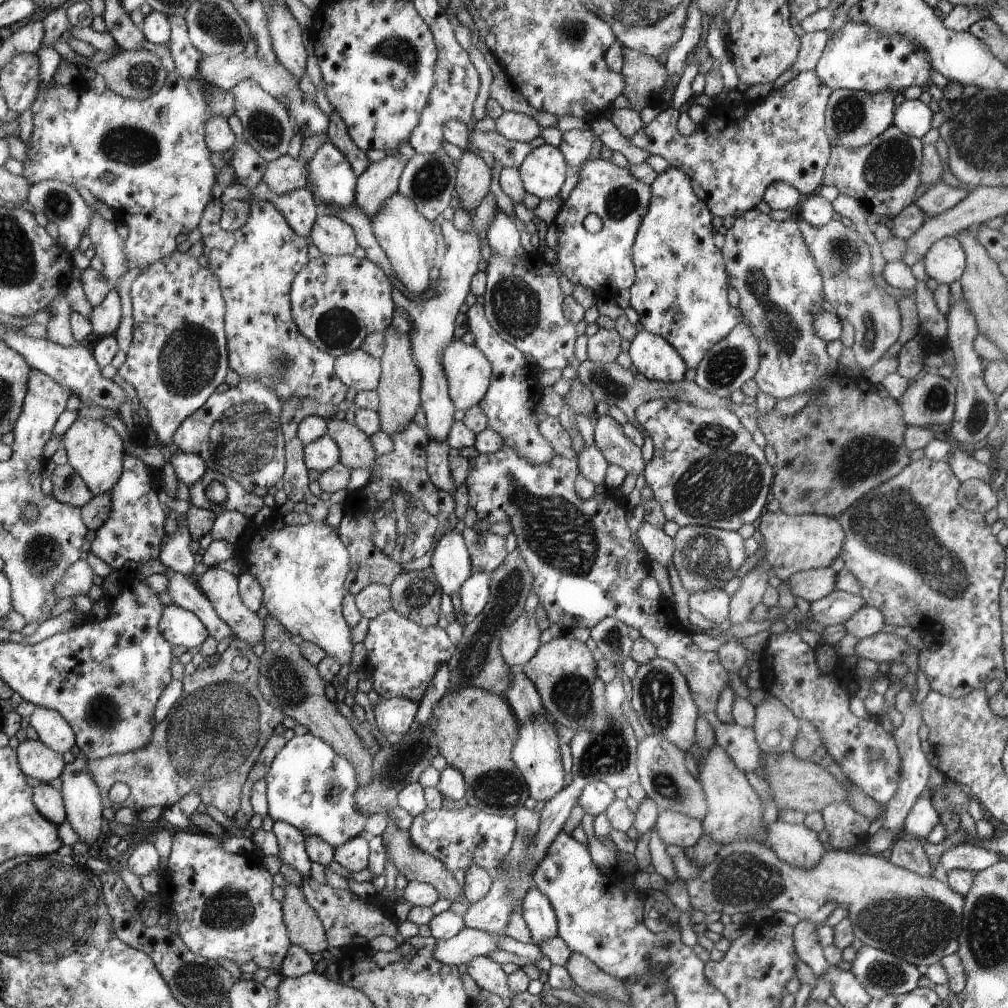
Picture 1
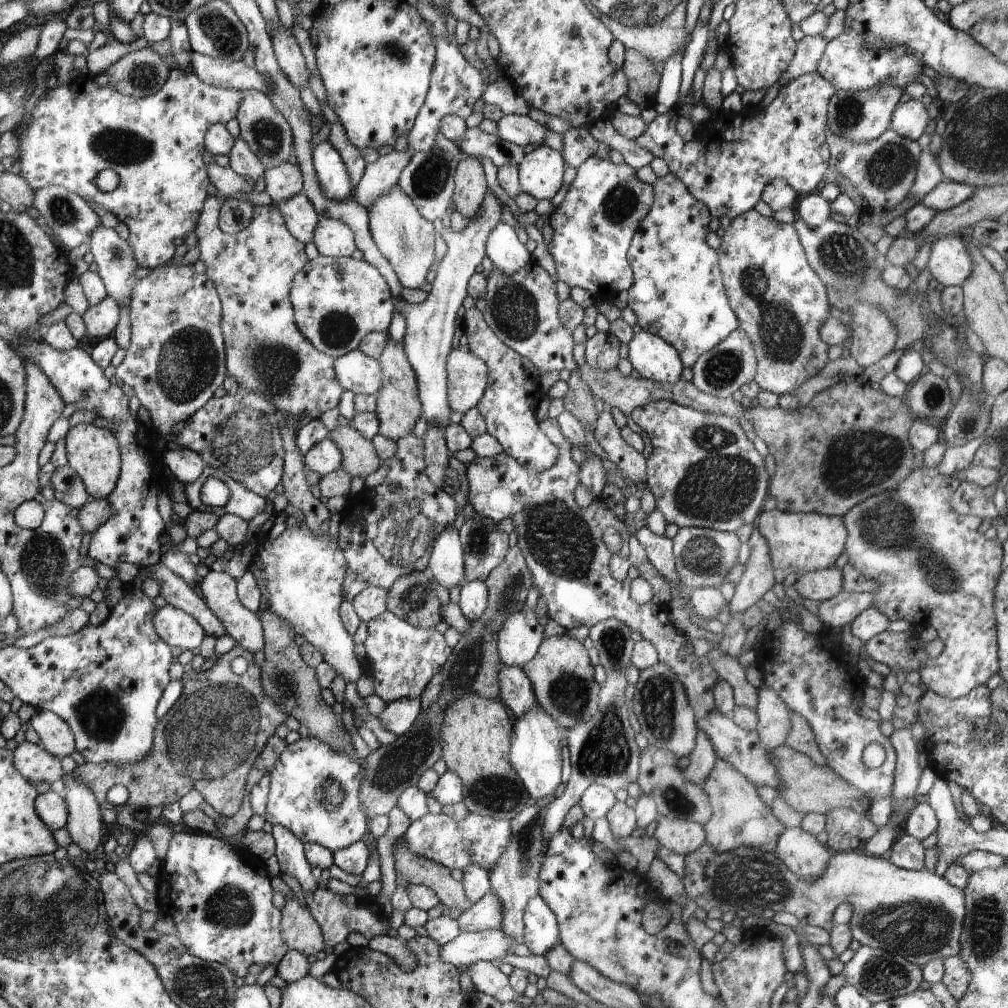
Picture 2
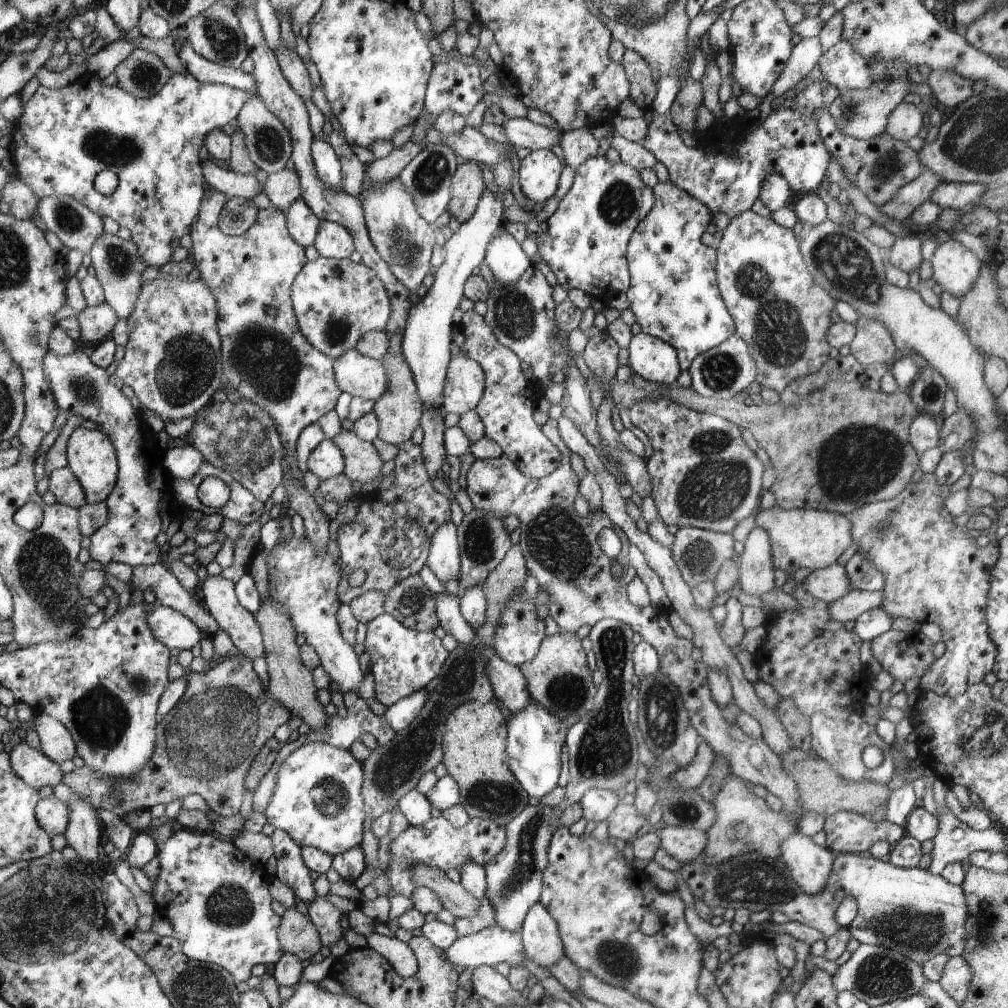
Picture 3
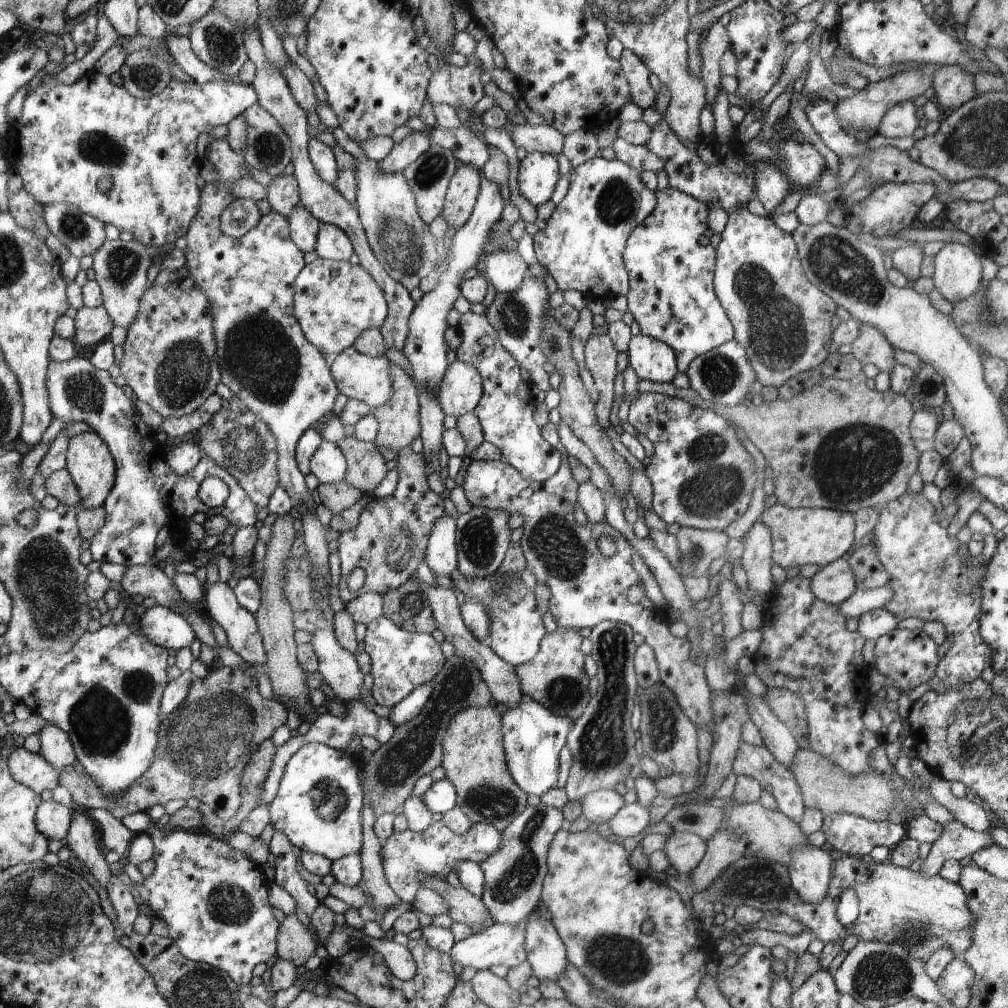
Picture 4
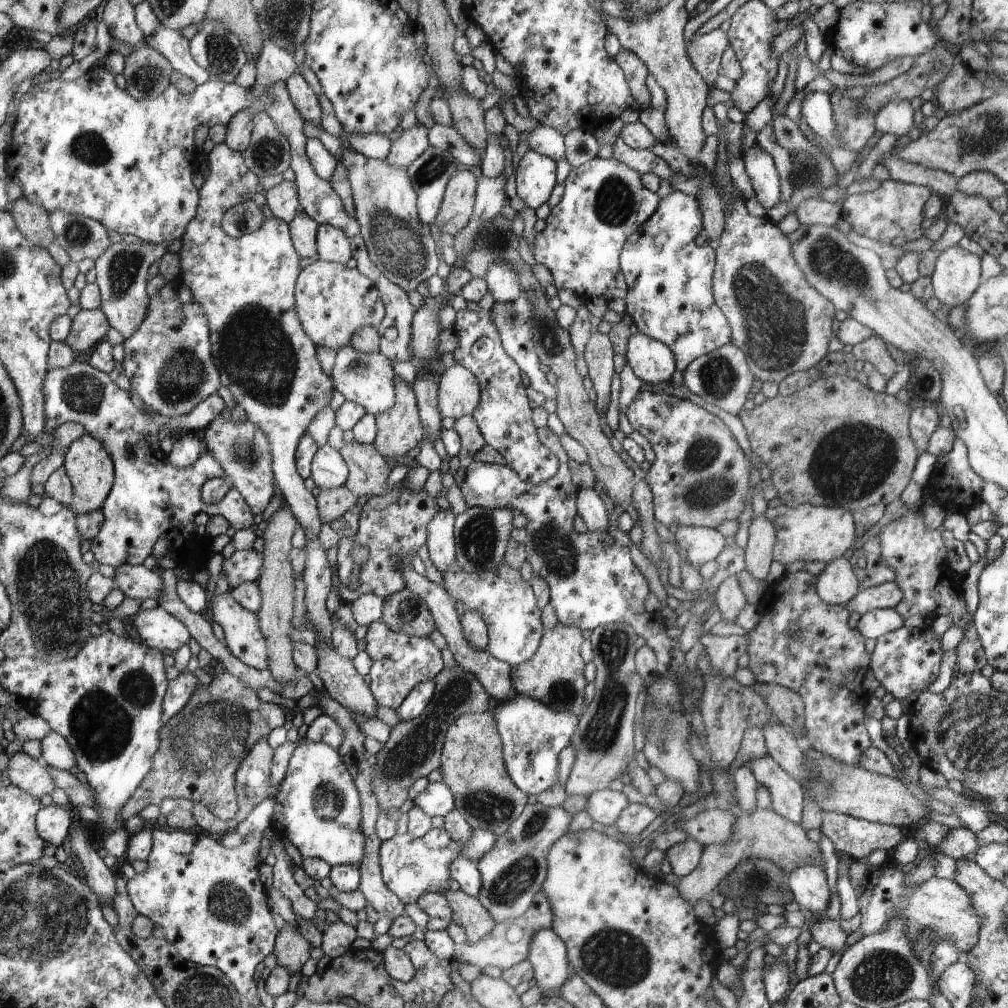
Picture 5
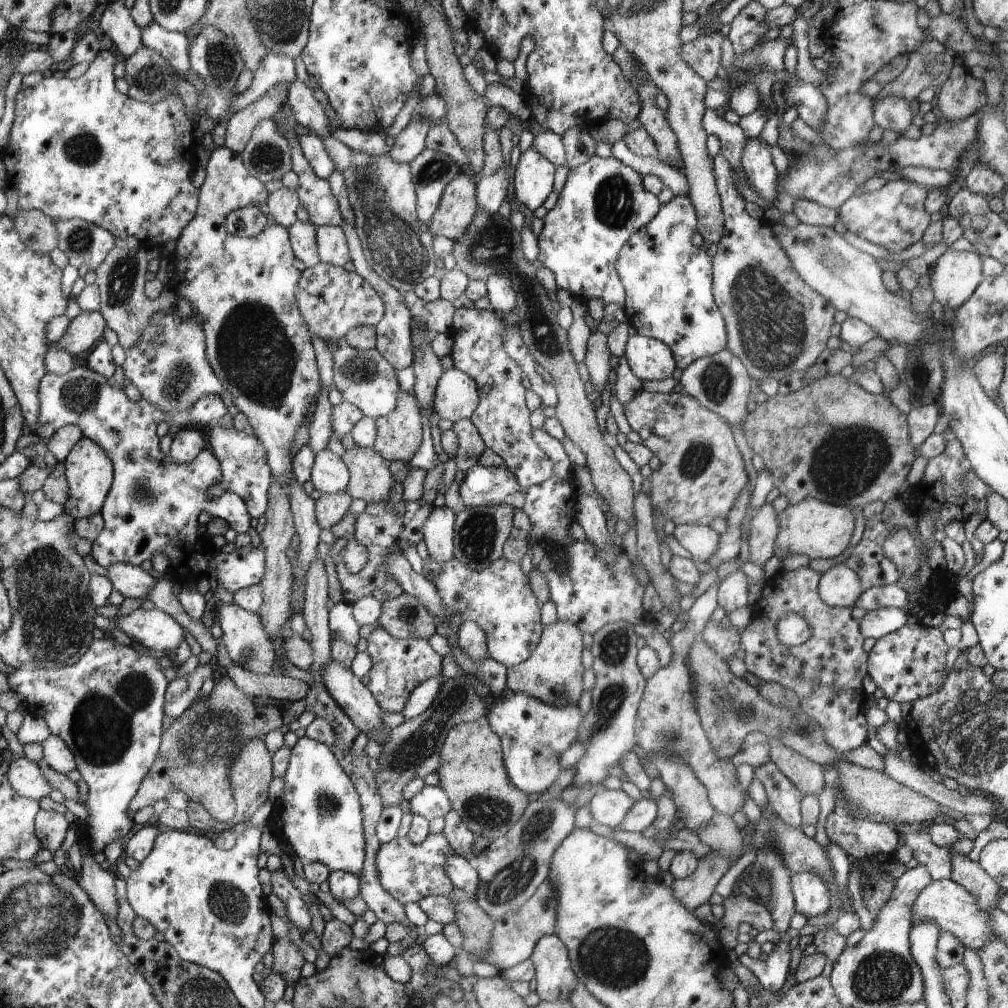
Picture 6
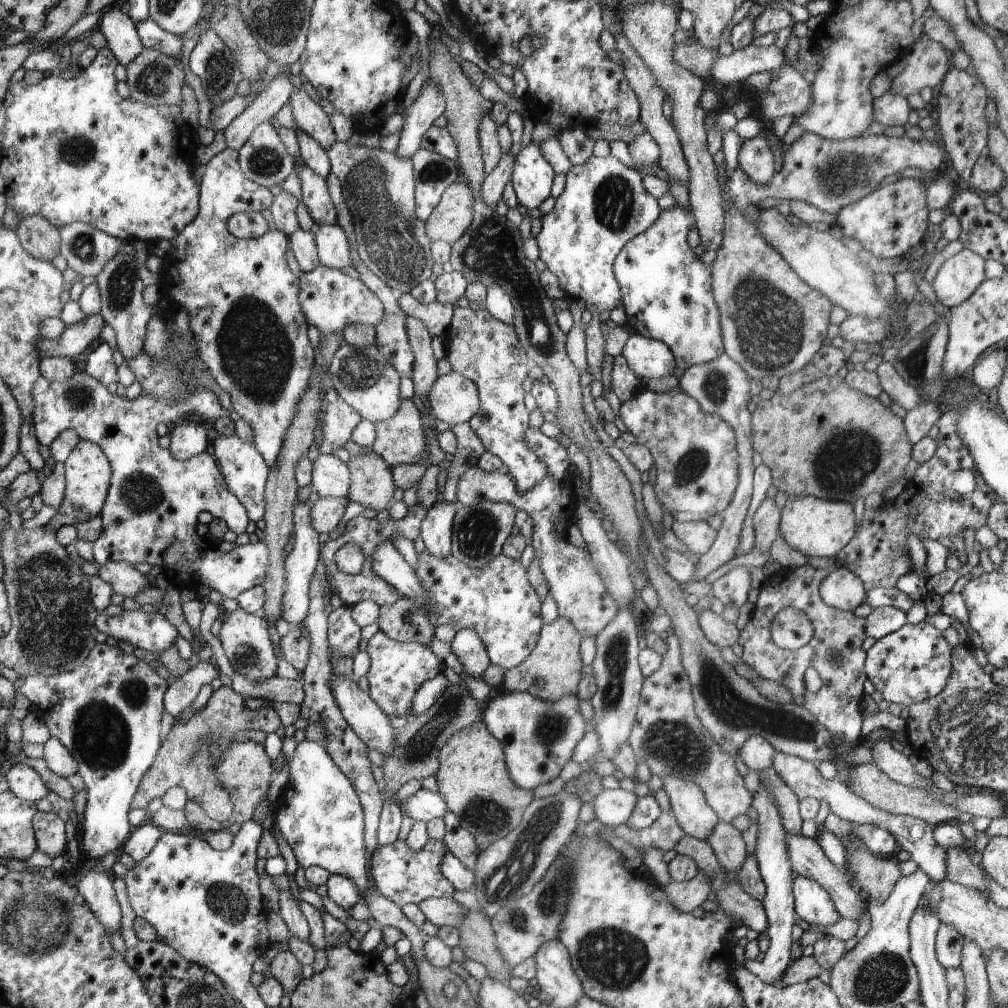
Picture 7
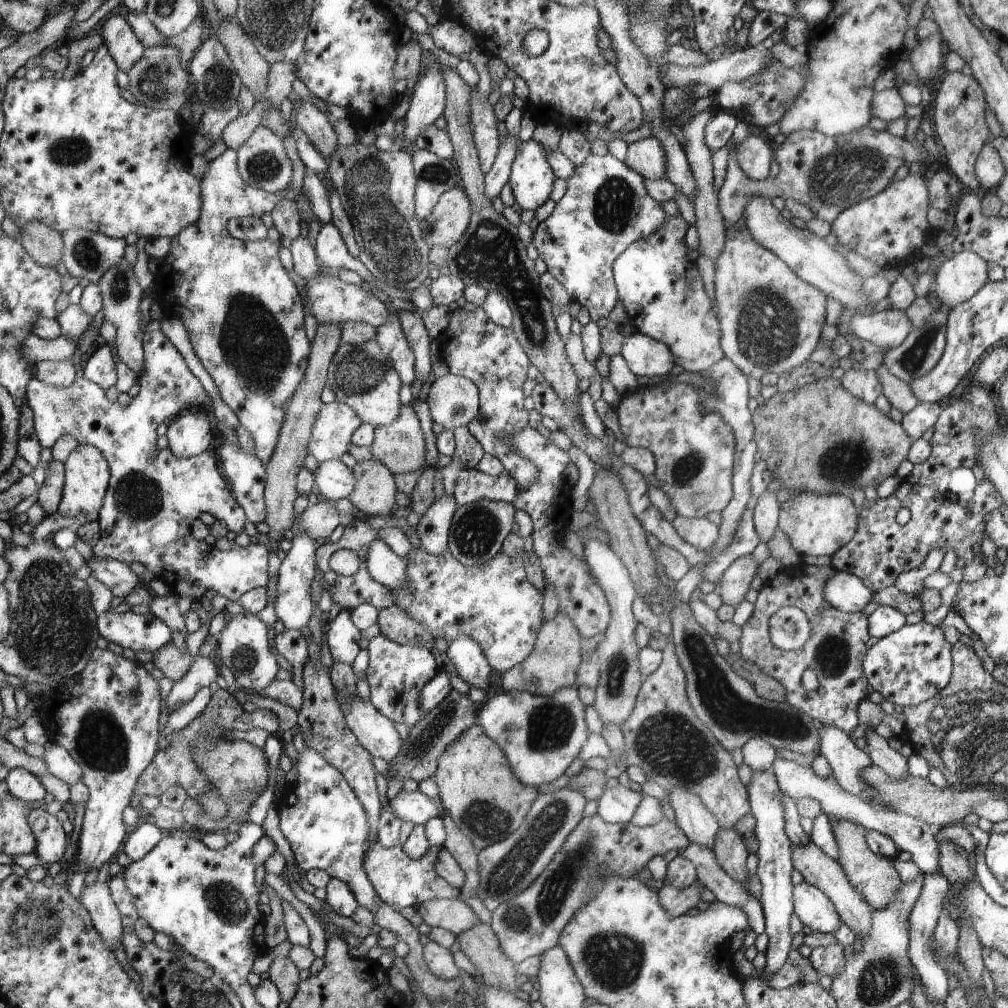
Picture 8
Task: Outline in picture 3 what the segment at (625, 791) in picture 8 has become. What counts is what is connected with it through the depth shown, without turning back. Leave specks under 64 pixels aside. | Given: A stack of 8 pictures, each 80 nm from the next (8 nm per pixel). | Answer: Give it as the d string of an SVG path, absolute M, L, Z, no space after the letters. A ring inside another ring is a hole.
M593 787L580 798L579 804L582 806L583 818L587 822L598 823L607 821L608 816L621 802L616 793Z

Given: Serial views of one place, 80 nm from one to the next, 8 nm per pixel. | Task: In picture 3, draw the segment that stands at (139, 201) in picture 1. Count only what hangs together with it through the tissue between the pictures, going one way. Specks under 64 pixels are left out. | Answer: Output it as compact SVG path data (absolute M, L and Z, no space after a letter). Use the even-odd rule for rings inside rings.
M174 72L171 77L171 81L164 86L160 93L157 93L151 98L135 98L134 95L129 94L122 88L115 86L106 86L100 78L96 78L94 74L85 73L80 76L76 82L68 84L58 89L50 89L41 86L34 92L34 96L26 102L24 111L20 119L15 123L14 130L16 136L14 136L15 153L14 153L14 168L19 173L19 179L24 184L28 184L30 189L34 192L34 195L40 199L44 196L51 196L52 194L60 194L60 196L70 196L74 198L79 204L84 204L86 208L90 208L92 212L96 212L102 219L112 218L118 222L120 227L126 227L132 231L132 242L136 244L138 254L142 258L142 262L146 266L164 266L170 256L172 256L172 242L174 240L180 240L183 236L190 235L190 226L193 226L199 218L200 202L202 202L202 196L204 195L204 178L202 178L202 166L200 166L200 158L198 158L198 150L202 147L202 142L206 138L206 134L211 133L216 128L222 129L222 127L232 121L235 121L239 114L243 111L243 107L247 105L248 100L255 96L255 92L250 90L242 90L232 88L226 85L202 83L198 79L194 78L192 74L186 72L186 74L177 74ZM111 169L118 177L119 182L116 192L109 196L102 196L98 194L94 189L93 182L96 176L102 172L102 170Z

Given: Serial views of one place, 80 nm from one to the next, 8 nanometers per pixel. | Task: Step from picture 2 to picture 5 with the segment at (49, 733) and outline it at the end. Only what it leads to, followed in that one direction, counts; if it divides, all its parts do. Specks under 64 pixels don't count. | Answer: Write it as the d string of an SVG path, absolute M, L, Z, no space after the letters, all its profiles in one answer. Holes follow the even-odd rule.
M51 731L42 738L42 756L40 761L50 769L69 771L77 765L75 754L66 738L58 732Z

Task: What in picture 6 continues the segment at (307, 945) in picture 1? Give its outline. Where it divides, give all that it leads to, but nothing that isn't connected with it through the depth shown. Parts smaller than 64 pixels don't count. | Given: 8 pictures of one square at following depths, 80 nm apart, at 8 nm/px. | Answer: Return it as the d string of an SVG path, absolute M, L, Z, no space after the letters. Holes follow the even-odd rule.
M276 938L274 954L274 965L272 972L278 972L287 979L288 985L298 982L301 978L301 969L306 960L302 958L302 952L285 938Z

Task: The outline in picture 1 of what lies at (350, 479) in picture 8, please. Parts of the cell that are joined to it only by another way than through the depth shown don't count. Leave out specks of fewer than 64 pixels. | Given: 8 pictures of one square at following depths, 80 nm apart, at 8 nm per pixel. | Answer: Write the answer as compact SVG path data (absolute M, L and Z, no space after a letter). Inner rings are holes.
M326 434L303 447L303 459L310 470L322 474L340 462L339 445Z

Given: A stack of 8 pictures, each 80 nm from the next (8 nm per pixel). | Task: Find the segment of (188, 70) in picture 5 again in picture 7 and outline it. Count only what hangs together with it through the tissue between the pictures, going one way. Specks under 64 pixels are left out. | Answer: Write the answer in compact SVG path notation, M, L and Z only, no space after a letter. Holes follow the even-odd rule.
M153 19L142 22L135 22L136 29L139 32L139 38L143 42L145 48L160 50L162 54L170 56L170 58L180 58L182 52L182 35L171 34L164 31Z

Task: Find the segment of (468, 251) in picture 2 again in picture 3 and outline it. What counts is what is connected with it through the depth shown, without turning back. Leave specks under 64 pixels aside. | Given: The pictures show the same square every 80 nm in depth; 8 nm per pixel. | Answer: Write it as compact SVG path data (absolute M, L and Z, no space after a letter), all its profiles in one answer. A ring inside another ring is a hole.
M487 189L480 198L471 221L462 223L458 232L454 232L450 239L446 240L445 260L441 266L436 267L432 287L416 306L408 310L406 327L402 332L402 355L407 360L408 367L414 372L420 398L423 398L428 408L442 409L444 390L447 388L447 370L452 358L452 332L458 329L452 320L454 310L459 308L464 296L464 286L468 278L471 278L472 271L486 260L488 244L503 226L503 200L496 195Z

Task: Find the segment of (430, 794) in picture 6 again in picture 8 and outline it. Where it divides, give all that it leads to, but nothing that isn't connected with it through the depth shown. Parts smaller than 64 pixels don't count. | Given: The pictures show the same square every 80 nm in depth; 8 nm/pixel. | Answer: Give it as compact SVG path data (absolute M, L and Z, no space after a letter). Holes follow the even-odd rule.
M400 791L389 804L400 820L412 822L414 825L424 825L432 818L441 817L444 810L442 804L436 804L430 796L419 791Z

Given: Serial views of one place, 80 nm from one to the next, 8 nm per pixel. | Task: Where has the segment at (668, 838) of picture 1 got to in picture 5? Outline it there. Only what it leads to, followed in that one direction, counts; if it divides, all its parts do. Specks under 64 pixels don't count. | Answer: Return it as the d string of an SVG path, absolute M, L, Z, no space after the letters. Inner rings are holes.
M686 836L684 842L674 844L672 848L666 850L665 856L668 857L672 866L672 872L679 878L684 878L684 876L691 874L692 870L700 862L704 847L704 845L694 840L694 838Z

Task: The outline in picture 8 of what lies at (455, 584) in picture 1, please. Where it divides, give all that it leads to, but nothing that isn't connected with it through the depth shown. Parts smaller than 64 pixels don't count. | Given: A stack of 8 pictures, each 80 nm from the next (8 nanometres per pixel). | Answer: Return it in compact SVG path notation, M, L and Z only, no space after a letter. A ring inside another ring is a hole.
M443 495L442 498L435 500L434 504L426 510L426 513L420 518L418 526L416 526L415 531L422 543L421 548L430 552L431 555L442 556L449 552L448 540L450 528L452 526L452 520L454 512L459 508L458 504L452 496Z

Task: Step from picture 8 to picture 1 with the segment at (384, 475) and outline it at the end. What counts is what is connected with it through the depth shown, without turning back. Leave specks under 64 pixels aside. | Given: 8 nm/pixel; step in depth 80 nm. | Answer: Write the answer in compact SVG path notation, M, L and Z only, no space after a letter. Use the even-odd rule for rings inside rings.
M330 418L327 421L327 435L339 445L340 462L350 470L364 468L372 472L378 458L373 444L364 431L355 423Z

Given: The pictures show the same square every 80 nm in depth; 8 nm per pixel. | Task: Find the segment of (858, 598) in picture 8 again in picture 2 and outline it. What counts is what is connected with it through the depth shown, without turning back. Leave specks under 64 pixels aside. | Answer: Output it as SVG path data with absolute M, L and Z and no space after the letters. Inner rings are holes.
M833 565L831 568L804 573L794 588L804 599L820 603L843 592L842 582L842 570Z

